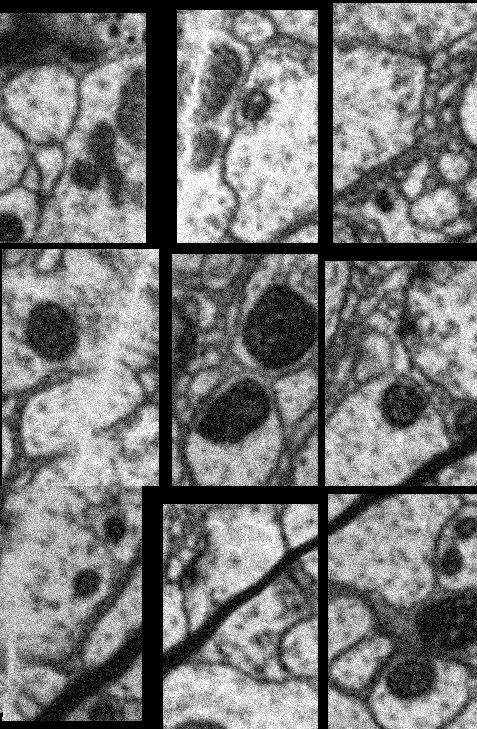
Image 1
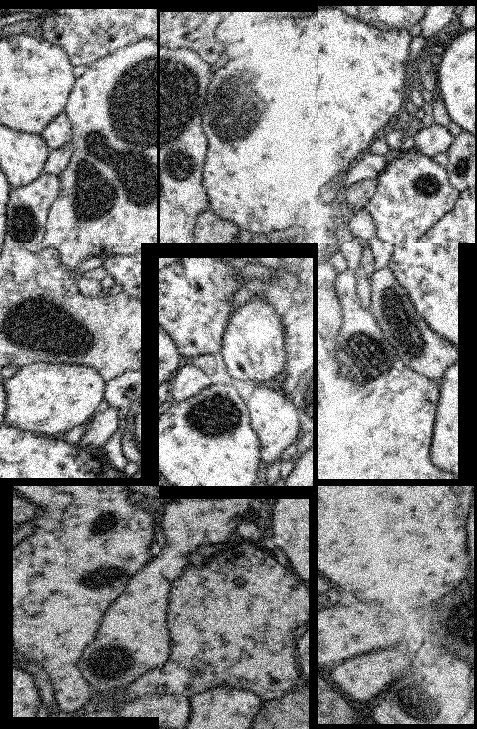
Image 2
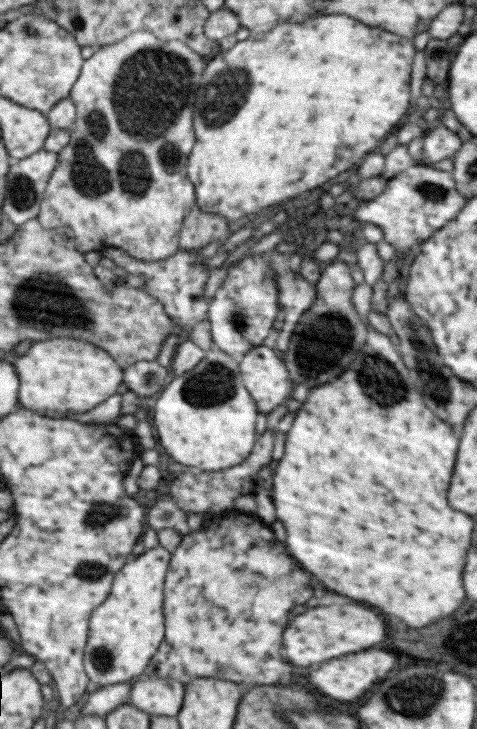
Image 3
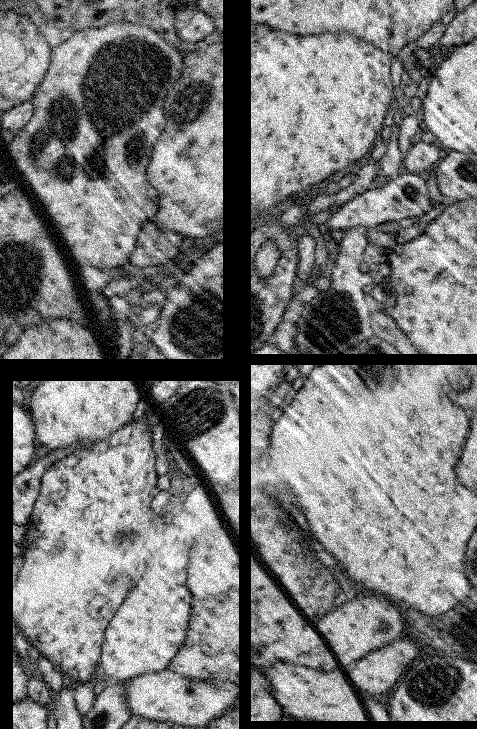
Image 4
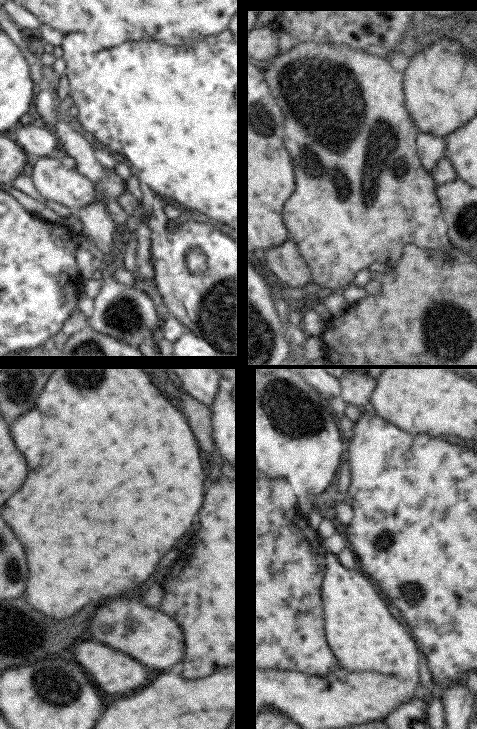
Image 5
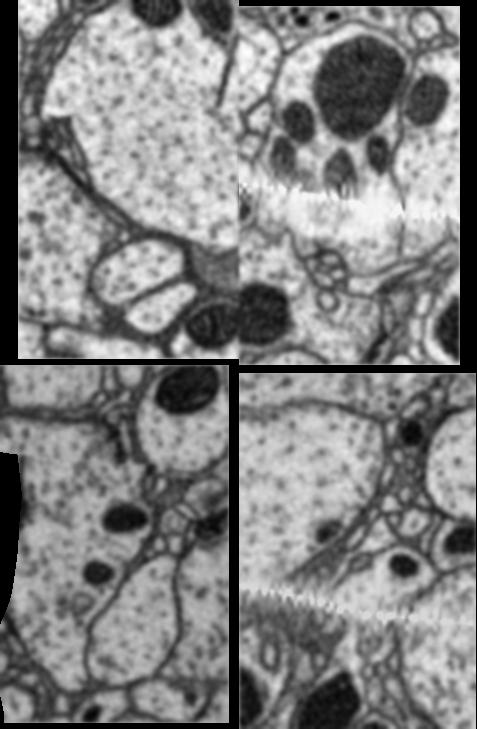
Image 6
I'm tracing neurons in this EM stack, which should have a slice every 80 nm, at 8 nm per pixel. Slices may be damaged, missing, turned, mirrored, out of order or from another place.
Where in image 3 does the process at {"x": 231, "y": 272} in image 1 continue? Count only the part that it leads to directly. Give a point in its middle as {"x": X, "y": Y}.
{"x": 197, "y": 230}

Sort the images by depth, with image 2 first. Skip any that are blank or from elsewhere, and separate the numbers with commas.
2, 3, 6, 4, 5, 1

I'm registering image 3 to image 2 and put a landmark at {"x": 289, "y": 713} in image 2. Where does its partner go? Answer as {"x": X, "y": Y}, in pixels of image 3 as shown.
{"x": 274, "y": 700}

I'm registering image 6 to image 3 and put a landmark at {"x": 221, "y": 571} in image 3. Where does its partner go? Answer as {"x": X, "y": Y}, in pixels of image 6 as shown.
{"x": 24, "y": 212}

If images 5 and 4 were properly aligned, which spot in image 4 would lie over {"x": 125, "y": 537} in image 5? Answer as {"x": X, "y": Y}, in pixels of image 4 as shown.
{"x": 364, "y": 531}

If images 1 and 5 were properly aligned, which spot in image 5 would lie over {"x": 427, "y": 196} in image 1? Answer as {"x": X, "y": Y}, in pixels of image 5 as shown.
{"x": 66, "y": 172}

